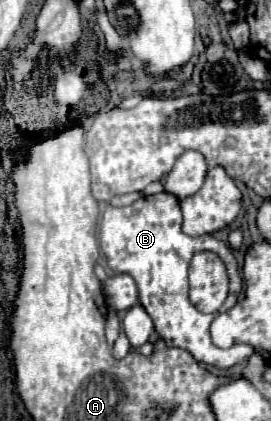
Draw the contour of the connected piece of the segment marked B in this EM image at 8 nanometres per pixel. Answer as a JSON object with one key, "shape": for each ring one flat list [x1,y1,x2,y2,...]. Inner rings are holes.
{"shape":[[162,191,138,199,128,207,108,207,100,221,100,247,106,255,108,267,114,273,128,273,136,279,140,303,154,319,156,333,174,347,182,347,194,355,196,361,204,361,218,369,228,369,237,363,246,361,254,351,248,345,232,345,230,349,216,347,210,339,212,315,200,313,188,299,188,265,192,255,200,251,216,253,226,265,228,274,234,274,234,291,240,291,240,279,237,261,230,247,212,235,208,237,190,237,182,233,182,211,180,201]]}

